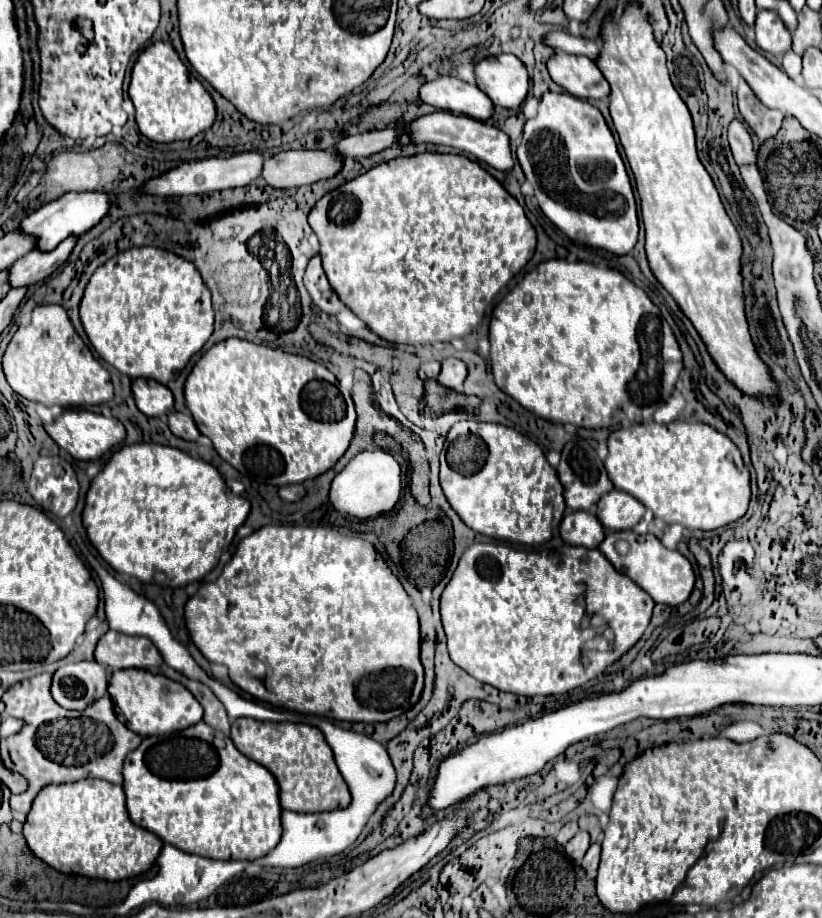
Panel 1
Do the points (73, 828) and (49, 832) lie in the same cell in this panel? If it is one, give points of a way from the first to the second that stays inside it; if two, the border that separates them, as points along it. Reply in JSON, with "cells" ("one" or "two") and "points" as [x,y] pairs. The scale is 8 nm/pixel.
{"cells":"one","points":[[51,830]]}

